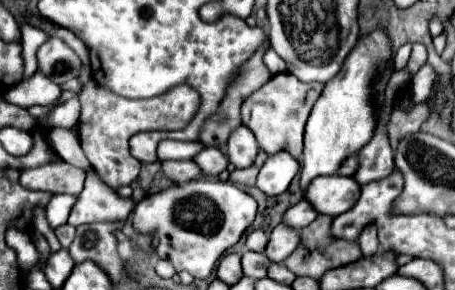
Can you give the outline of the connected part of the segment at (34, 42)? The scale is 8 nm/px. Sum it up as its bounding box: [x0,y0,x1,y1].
[21,25,49,80]

